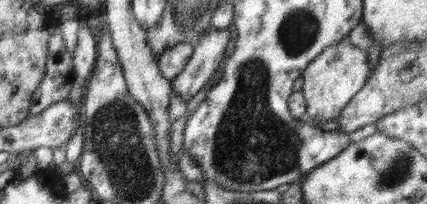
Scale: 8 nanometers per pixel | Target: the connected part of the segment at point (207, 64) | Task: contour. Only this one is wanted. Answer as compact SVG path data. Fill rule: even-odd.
M212 29L194 47L184 70L171 81L174 93L188 103L220 68L230 40L228 29Z

